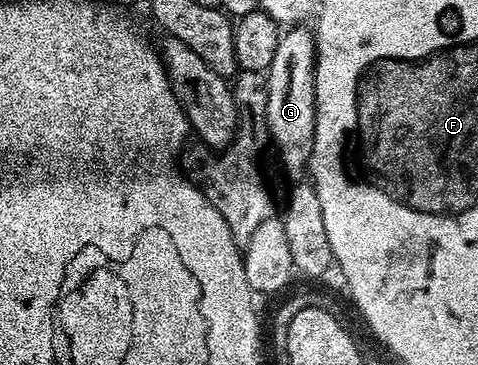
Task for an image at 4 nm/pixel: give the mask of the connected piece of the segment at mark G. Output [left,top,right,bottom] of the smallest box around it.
[265,25,315,175]

